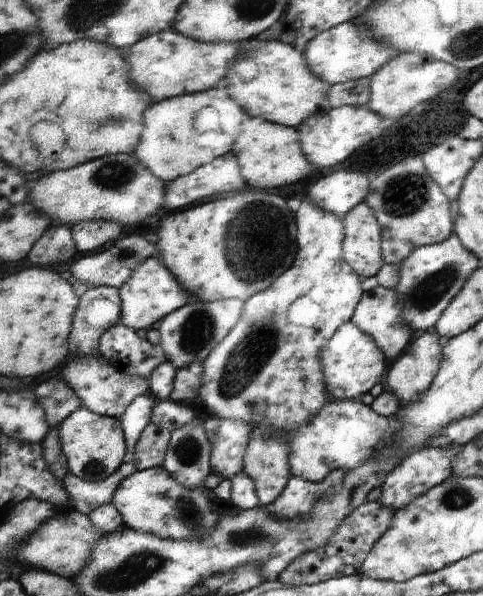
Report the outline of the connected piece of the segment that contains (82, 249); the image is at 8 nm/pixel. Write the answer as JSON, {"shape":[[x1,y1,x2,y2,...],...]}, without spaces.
{"shape":[[96,220,72,225,70,230,78,255,82,255,114,243,121,236,123,226,113,221]]}

